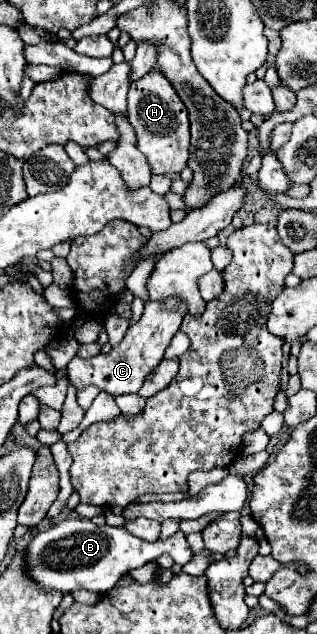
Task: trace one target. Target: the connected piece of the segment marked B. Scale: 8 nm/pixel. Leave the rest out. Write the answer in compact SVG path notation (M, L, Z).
M71 517L31 539L31 543L25 547L25 571L27 577L43 593L73 593L79 589L87 589L103 595L111 591L123 575L149 561L155 561L161 553L169 553L179 565L185 565L193 559L193 551L185 541L185 535L179 531L167 541L147 543L139 537L133 537L123 527L97 527L89 519Z

